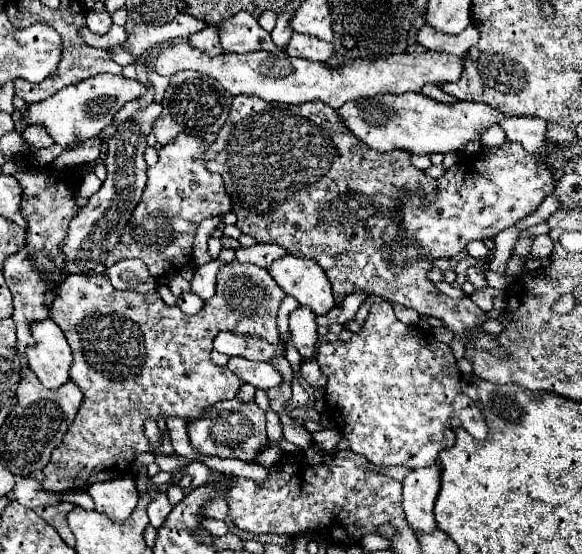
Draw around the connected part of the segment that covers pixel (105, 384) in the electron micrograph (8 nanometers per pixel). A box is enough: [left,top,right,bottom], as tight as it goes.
[43,260,287,492]

